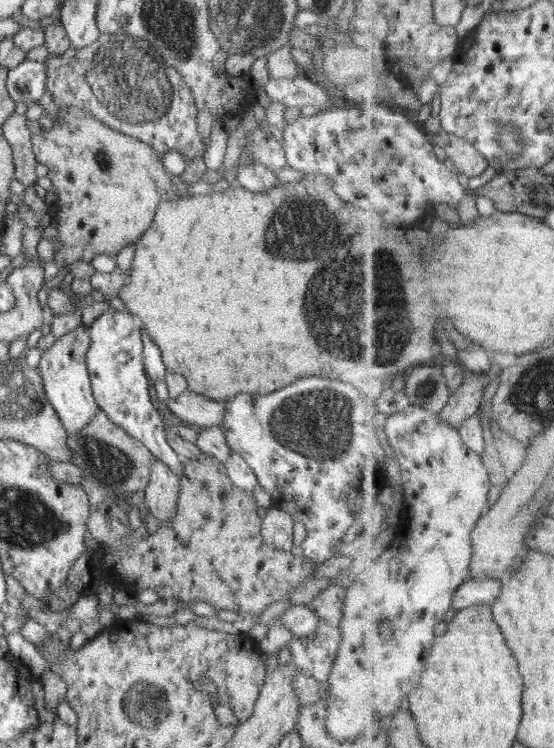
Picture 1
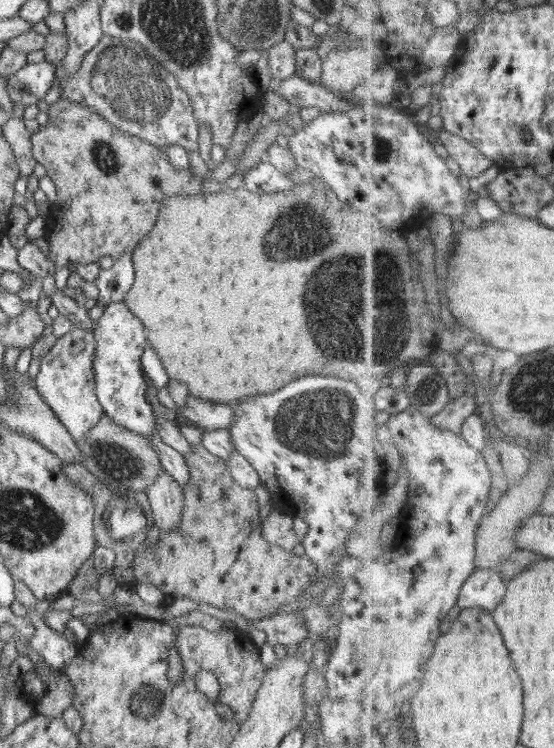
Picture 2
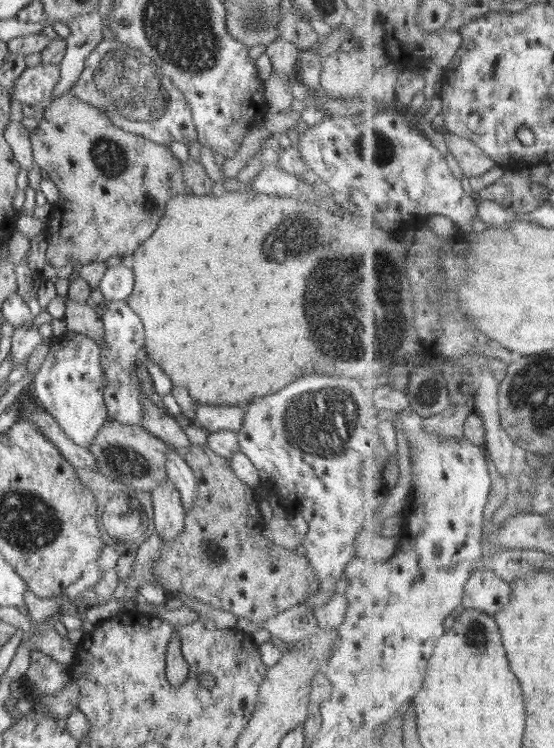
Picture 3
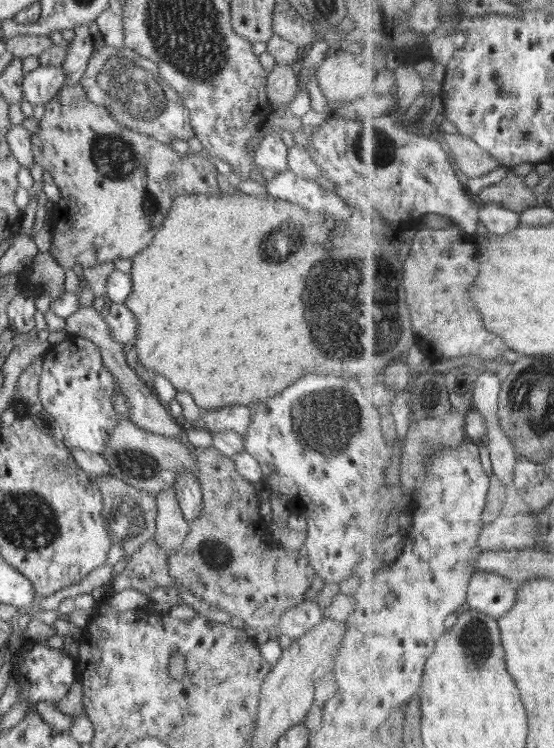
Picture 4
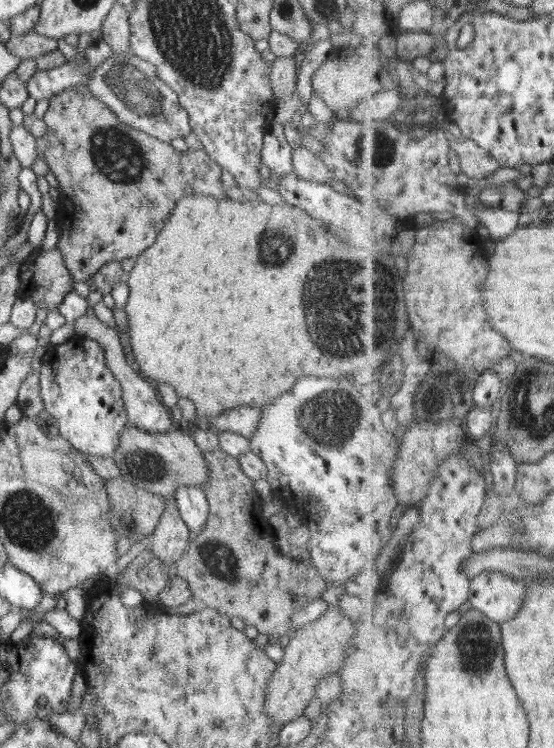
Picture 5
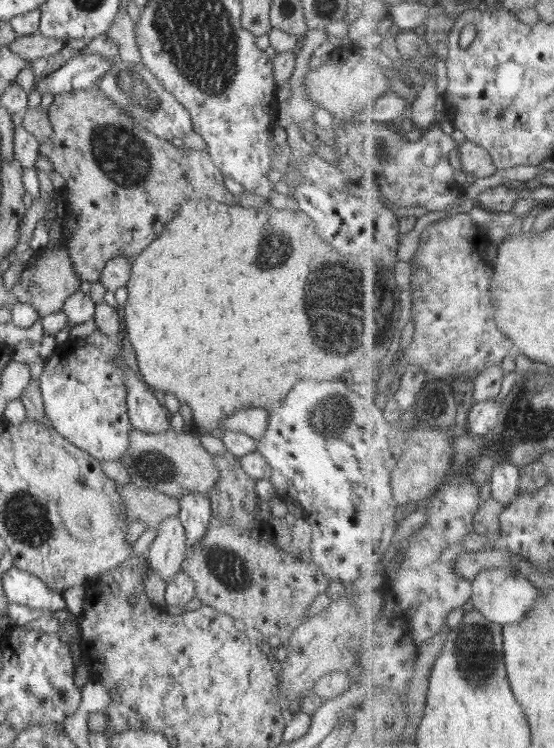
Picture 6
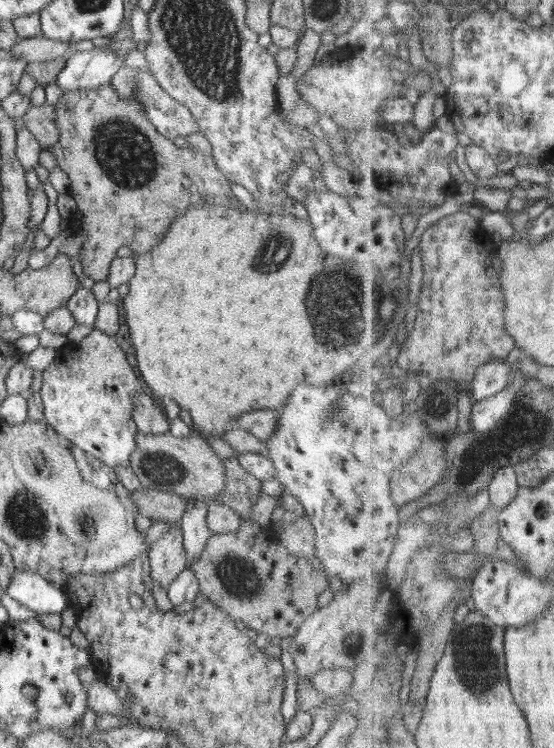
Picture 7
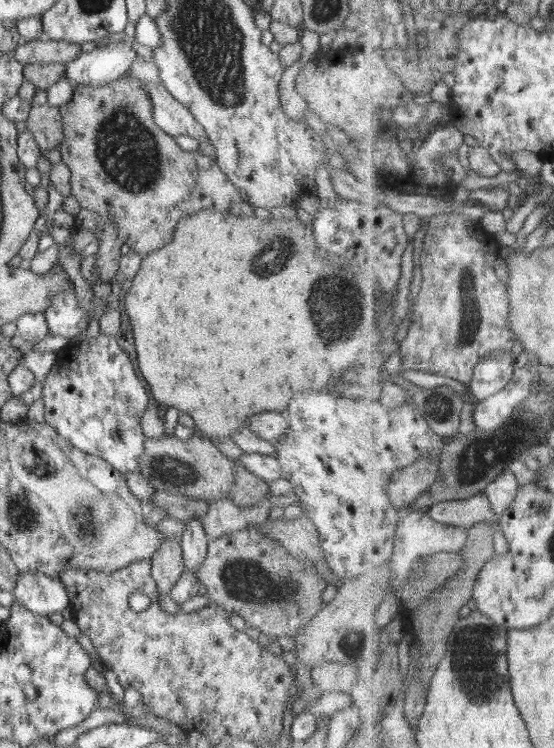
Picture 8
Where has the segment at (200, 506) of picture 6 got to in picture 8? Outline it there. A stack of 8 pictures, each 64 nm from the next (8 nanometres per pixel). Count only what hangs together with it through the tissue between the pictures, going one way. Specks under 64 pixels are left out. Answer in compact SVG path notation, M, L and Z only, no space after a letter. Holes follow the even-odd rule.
M193 518L185 523L186 528L181 540L183 561L185 570L191 570L196 574L197 568L205 561L209 540L200 518Z

